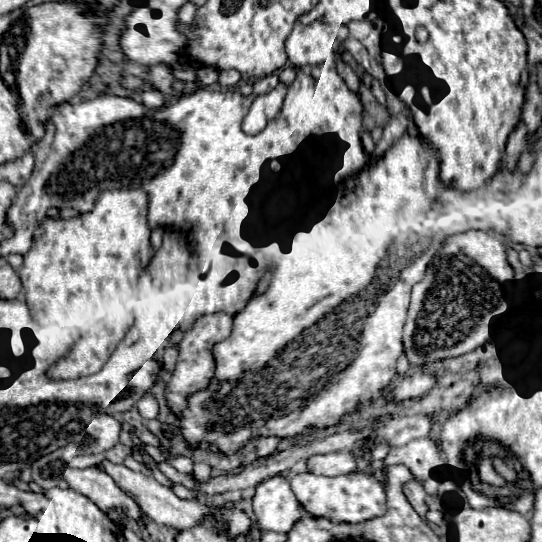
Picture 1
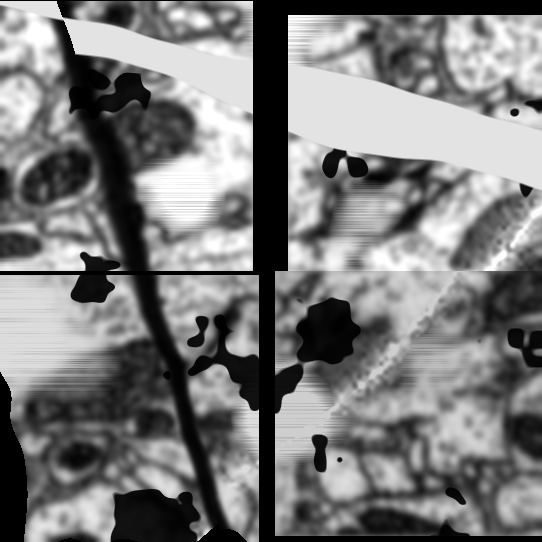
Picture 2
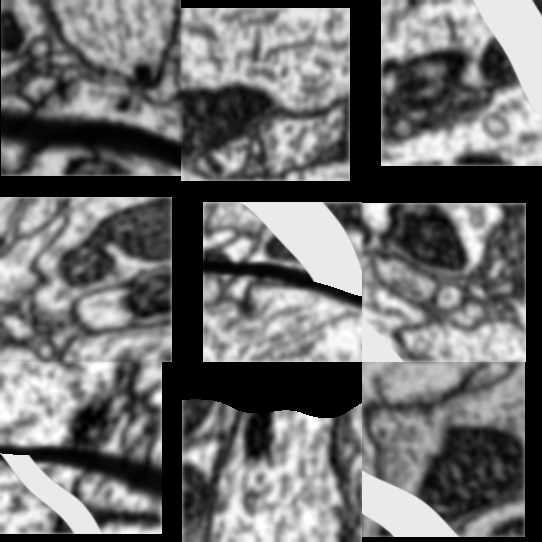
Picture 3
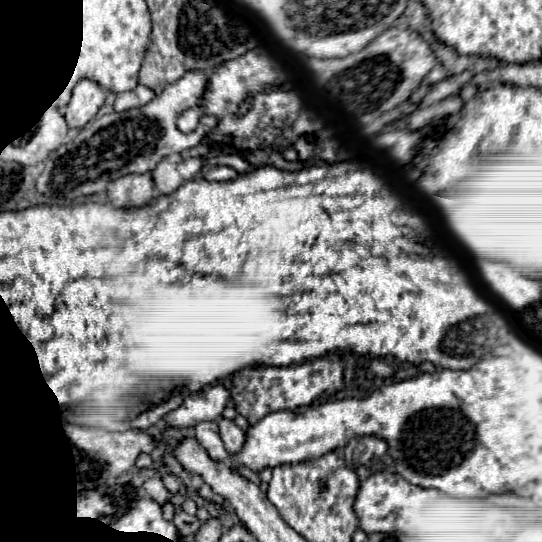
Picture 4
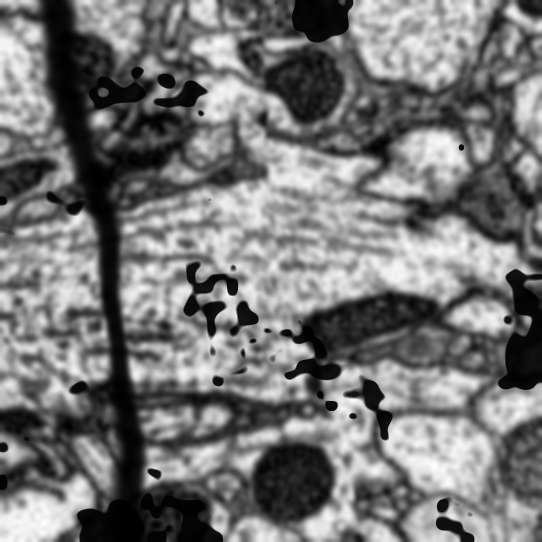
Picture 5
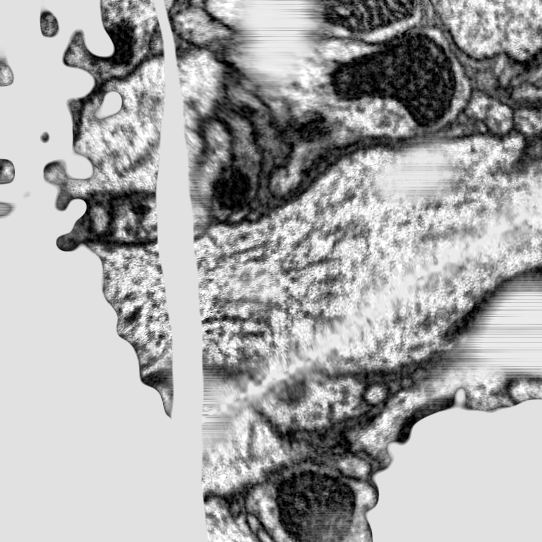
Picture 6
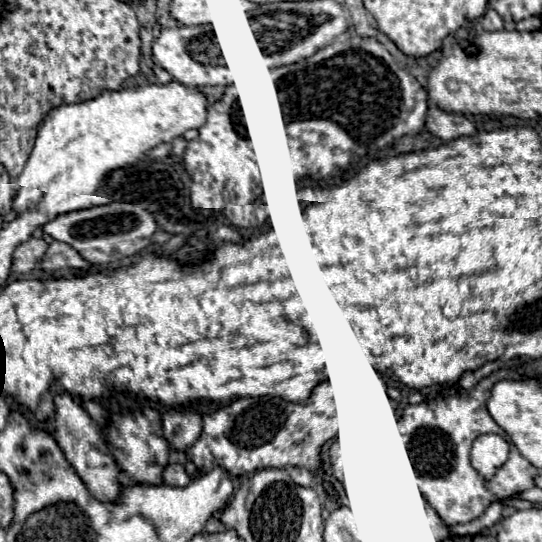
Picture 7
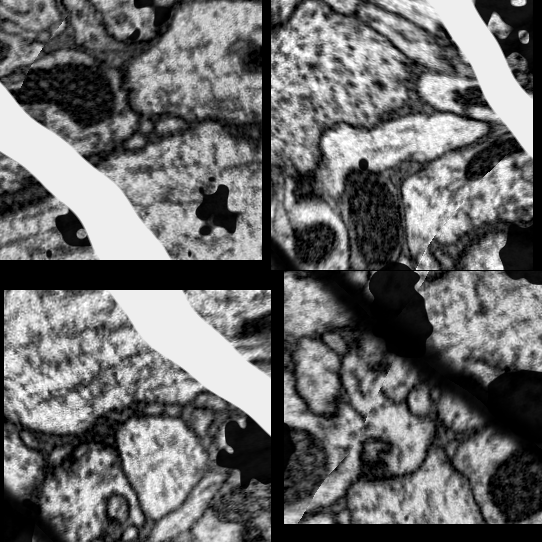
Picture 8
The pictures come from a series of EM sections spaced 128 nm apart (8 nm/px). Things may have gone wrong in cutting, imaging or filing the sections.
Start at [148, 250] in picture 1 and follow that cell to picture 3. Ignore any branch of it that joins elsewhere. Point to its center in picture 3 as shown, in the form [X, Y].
[238, 289]

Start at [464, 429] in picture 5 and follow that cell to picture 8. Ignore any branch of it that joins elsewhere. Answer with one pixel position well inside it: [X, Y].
[159, 454]

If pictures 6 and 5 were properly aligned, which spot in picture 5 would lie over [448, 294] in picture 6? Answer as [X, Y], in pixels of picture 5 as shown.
[321, 301]

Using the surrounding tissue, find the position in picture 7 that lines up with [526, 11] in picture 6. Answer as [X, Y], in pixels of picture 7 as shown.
[467, 20]

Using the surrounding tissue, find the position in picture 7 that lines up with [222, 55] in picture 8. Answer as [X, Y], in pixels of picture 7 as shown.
[499, 72]

